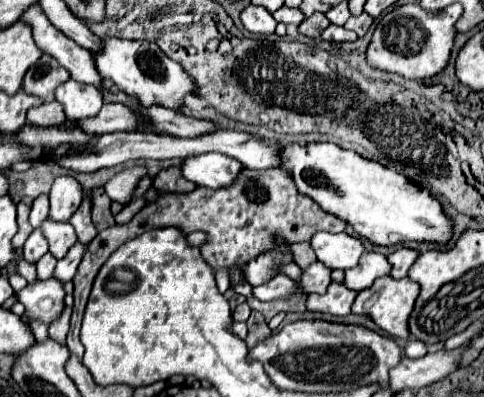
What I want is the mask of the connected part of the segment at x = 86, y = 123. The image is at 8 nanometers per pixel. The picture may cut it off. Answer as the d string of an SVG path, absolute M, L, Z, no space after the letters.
M103 105L95 117L75 121L75 125L79 125L83 133L99 137L113 131L135 131L139 127L139 117L125 105Z

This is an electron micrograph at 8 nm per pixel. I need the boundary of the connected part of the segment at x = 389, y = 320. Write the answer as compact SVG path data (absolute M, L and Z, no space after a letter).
M387 275L387 277L379 279L379 281L375 281L369 289L361 291L355 297L355 303L351 307L351 313L371 317L379 325L379 329L385 331L387 335L409 339L409 333L407 333L407 317L411 315L411 309L415 305L415 297L417 295L419 295L419 285L415 285L413 281L393 279L393 277Z

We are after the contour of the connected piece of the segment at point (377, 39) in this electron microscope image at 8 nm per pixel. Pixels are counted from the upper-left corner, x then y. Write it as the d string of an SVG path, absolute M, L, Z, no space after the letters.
M401 5L391 9L377 25L373 41L367 49L367 61L383 71L403 75L407 79L435 77L445 69L455 43L455 21L461 17L461 5L449 5L443 11L425 11L419 5Z

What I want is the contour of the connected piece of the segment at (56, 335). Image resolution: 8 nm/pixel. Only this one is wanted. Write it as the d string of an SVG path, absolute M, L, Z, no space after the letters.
M65 293L65 299L63 301L65 301L65 307L63 307L61 315L55 321L51 321L51 325L49 325L49 337L55 339L55 341L59 341L59 343L63 343L65 337L67 337L69 317L71 317L71 307L73 307L73 297Z

